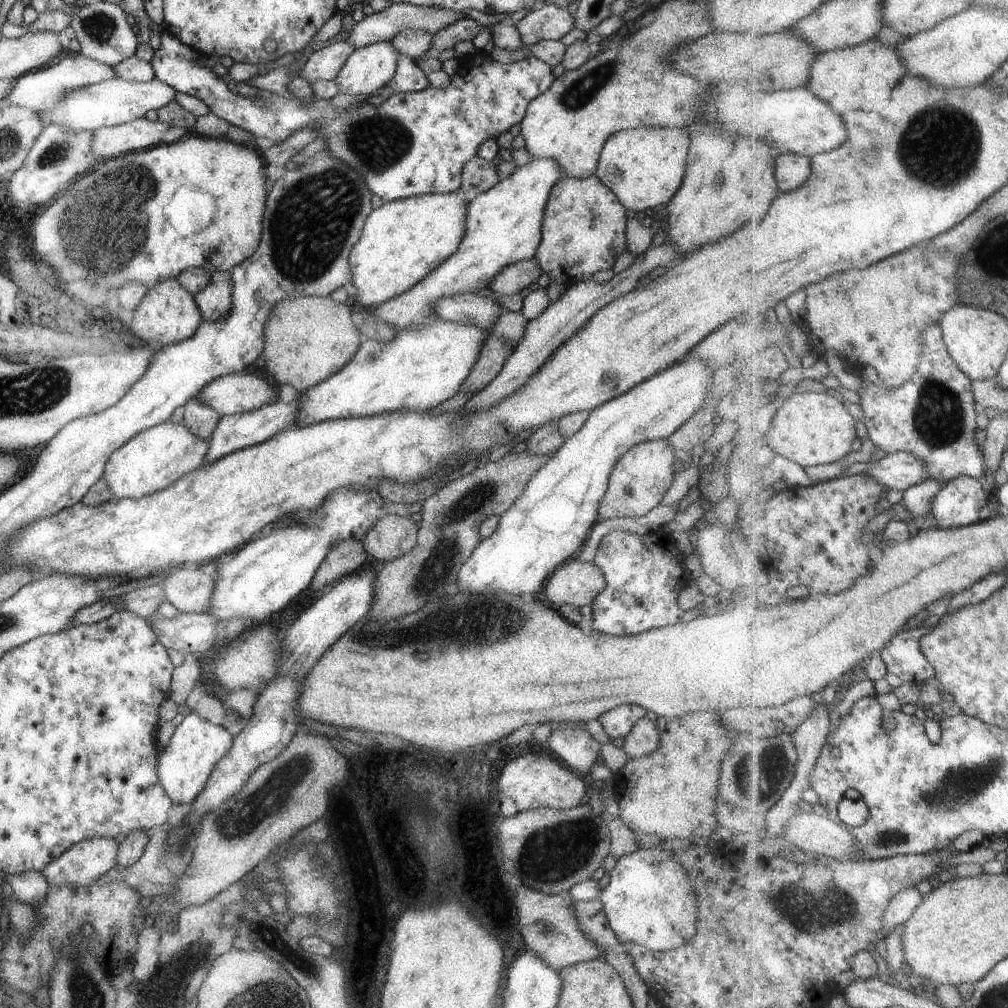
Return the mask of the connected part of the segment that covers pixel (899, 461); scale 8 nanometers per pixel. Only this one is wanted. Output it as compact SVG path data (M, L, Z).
M912 452L888 454L879 461L870 461L857 469L863 475L877 479L887 488L905 492L928 478L928 468Z

